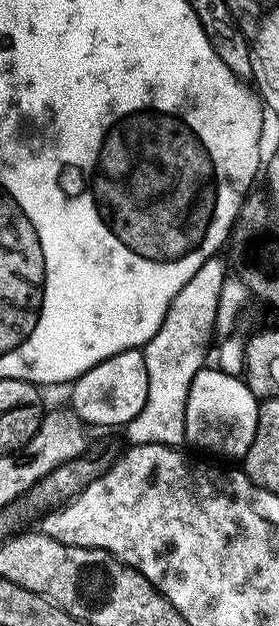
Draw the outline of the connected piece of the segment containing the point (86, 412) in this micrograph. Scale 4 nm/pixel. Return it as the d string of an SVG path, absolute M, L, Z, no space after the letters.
M127 349L100 361L90 371L71 382L72 402L70 408L85 426L127 426L142 411L148 394L146 359L140 349Z

